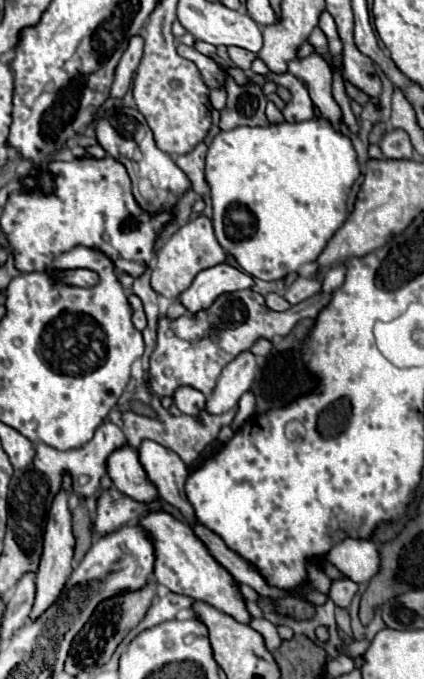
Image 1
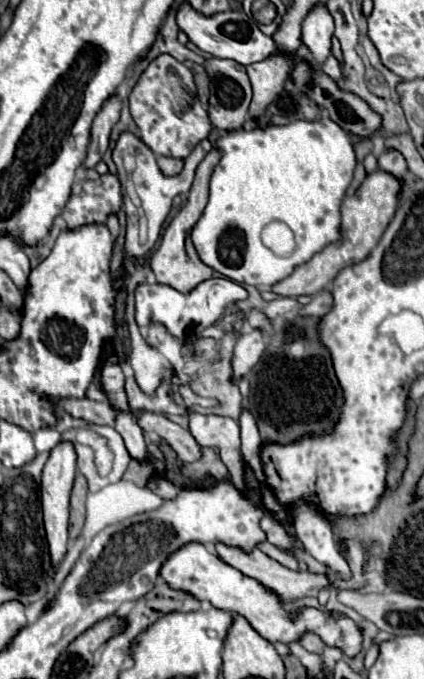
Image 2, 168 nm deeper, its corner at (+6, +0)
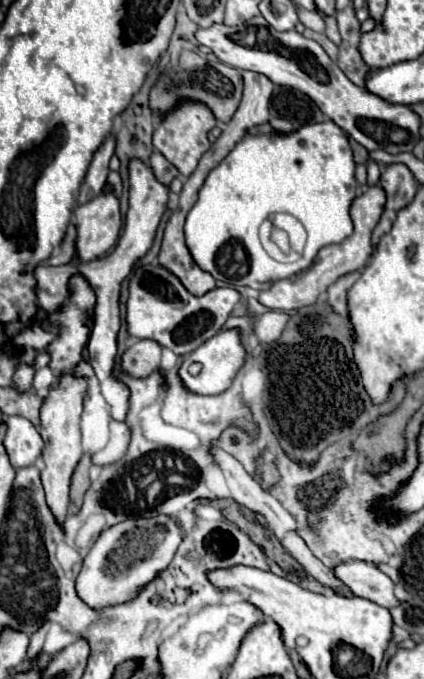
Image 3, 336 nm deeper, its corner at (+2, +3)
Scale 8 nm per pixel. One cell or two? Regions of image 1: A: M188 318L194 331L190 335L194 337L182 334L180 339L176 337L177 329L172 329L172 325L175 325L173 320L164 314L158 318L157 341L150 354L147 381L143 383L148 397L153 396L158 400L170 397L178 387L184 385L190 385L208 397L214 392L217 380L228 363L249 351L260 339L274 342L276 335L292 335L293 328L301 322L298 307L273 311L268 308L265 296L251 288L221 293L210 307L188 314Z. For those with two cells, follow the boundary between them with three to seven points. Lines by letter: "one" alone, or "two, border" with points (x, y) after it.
A: one

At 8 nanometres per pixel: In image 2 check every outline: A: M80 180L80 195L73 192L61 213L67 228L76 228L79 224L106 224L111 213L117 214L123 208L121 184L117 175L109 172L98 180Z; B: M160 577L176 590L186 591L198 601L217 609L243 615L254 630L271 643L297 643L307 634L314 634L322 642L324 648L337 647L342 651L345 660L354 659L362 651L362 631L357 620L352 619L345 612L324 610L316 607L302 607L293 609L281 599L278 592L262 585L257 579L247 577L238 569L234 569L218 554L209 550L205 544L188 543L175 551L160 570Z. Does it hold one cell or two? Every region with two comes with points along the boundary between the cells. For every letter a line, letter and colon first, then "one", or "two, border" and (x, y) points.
A: one
B: one

